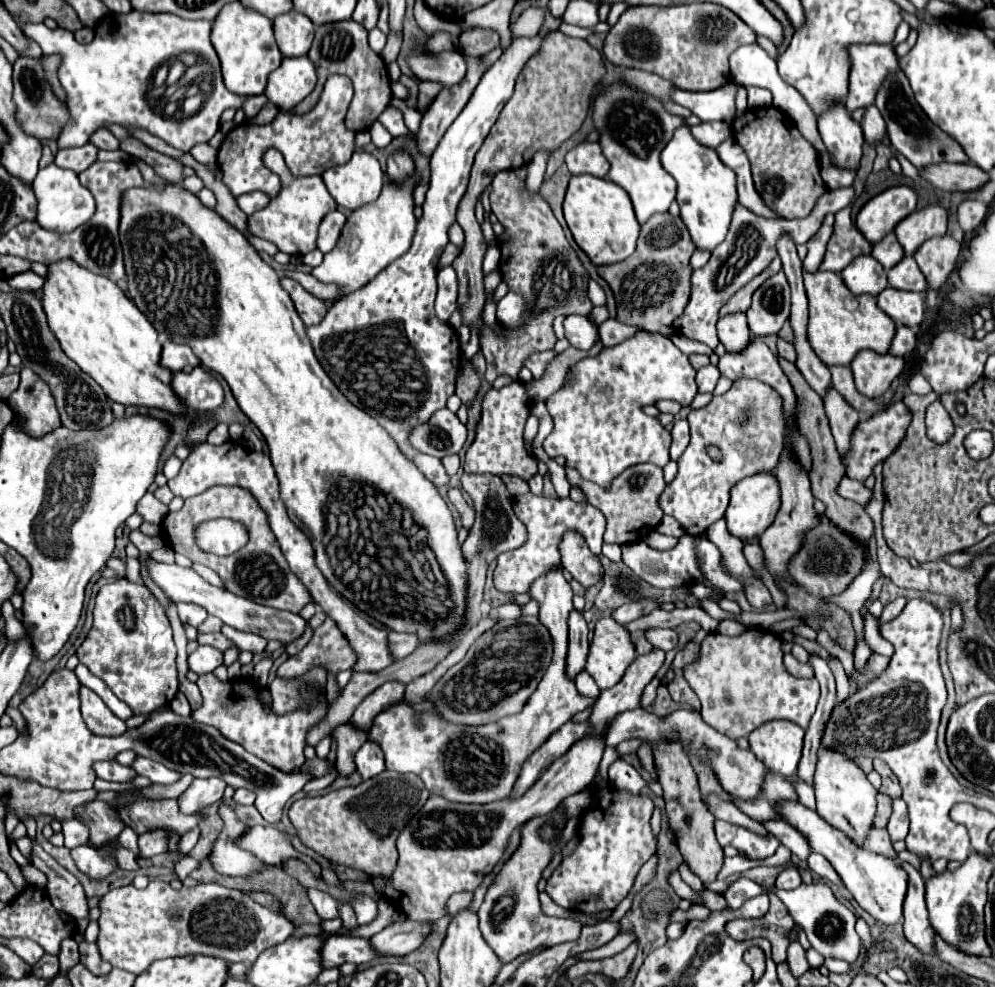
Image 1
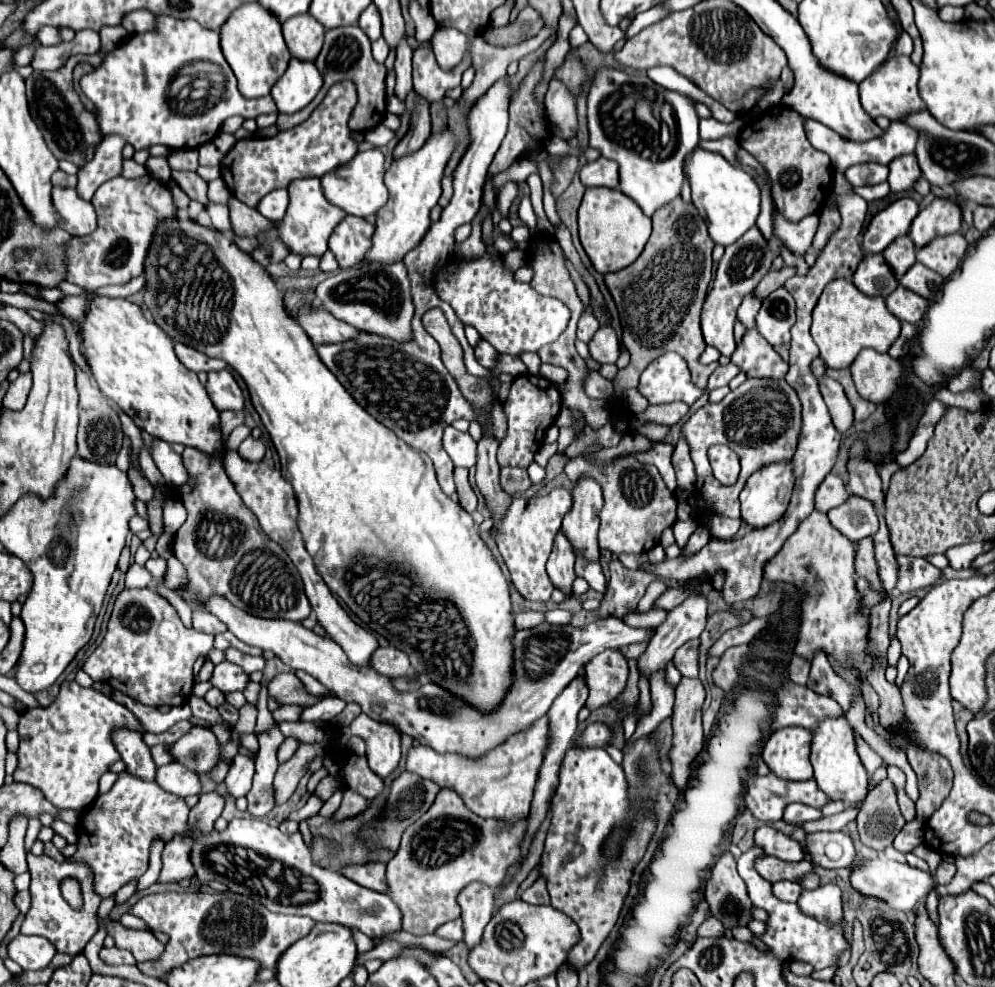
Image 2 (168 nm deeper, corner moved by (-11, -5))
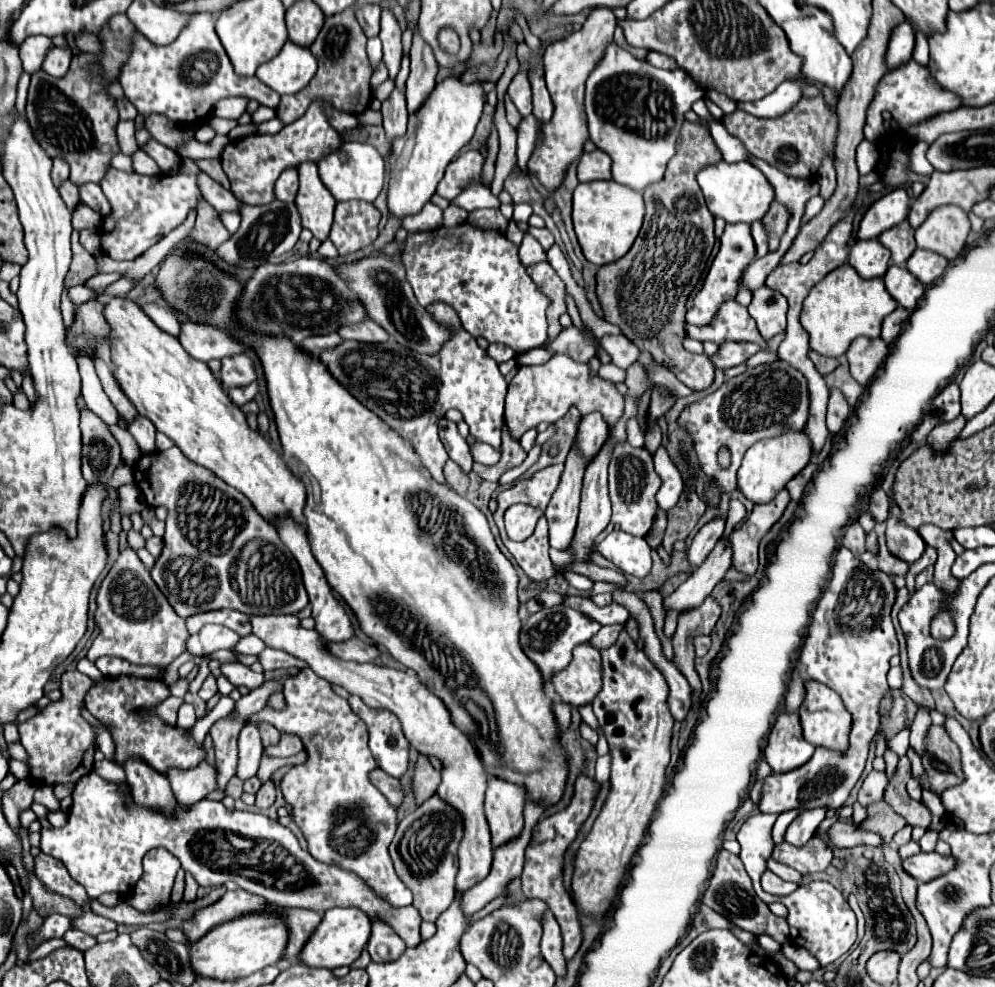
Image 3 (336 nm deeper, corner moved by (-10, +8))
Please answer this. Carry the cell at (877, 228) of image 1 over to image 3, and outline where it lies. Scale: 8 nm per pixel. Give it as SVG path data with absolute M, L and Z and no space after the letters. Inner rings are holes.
M903 188L891 190L887 196L879 198L863 216L857 236L861 240L871 240L883 234L885 230L897 226L907 218L909 212L909 196Z

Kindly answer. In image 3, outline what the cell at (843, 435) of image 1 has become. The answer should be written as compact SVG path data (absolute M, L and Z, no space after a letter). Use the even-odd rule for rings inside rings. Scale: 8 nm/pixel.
M875 488L869 496L869 514L877 524L883 524L889 518L889 498L881 488Z

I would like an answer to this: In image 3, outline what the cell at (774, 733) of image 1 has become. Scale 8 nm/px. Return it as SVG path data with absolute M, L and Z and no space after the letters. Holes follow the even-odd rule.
M783 712L769 732L763 756L773 772L783 774L803 766L813 756L813 750L815 748L803 738L799 716Z

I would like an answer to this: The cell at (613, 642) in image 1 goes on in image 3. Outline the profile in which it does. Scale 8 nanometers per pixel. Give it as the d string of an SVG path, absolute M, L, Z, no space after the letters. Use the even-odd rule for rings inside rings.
M579 644L573 650L573 660L559 674L551 676L551 684L561 702L581 706L591 702L601 686L601 656L591 644Z

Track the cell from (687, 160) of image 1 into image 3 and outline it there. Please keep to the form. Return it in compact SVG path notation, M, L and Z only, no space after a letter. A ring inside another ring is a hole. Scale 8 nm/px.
M721 160L715 166L703 168L697 174L697 180L703 190L709 212L731 224L735 224L735 222L753 224L753 222L761 220L767 214L767 210L775 198L775 192L773 192L773 186L769 184L769 180L749 162L727 164Z

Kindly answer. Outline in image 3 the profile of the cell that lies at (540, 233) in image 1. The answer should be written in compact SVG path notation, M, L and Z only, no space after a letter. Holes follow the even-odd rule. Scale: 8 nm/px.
M547 262L527 266L527 274L531 276L531 280L535 280L537 288L549 298L547 322L549 322L549 338L553 340L563 330L559 326L559 316L567 312L567 308L565 308L565 282L555 274L551 264L547 264Z

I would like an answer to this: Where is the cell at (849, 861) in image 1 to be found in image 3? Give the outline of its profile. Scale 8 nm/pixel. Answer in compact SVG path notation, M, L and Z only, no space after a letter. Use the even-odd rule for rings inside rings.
M919 852L907 860L903 860L903 868L919 882L929 882L933 878L939 878L955 868L953 856L941 856L937 852Z

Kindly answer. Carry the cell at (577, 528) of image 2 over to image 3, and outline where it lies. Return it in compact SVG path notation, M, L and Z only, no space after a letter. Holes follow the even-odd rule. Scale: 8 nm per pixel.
M591 412L591 414L583 416L579 434L577 434L577 444L579 444L579 450L583 450L583 456L595 458L595 454L607 440L607 434L609 434L609 426L607 426L603 414Z

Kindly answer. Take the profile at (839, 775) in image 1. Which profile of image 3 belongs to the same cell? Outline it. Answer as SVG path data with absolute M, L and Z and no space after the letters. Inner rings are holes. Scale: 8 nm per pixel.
M807 680L805 700L799 706L799 718L801 718L801 726L803 726L803 736L813 746L825 746L825 748L833 748L833 750L847 748L847 734L851 730L851 714L845 710L839 694L835 694L835 690L831 690L829 686L825 686L817 680Z

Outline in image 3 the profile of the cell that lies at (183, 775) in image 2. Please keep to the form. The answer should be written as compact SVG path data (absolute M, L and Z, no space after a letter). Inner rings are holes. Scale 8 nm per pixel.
M201 762L191 770L171 768L167 778L181 806L193 806L215 790L215 768L211 768L207 762Z

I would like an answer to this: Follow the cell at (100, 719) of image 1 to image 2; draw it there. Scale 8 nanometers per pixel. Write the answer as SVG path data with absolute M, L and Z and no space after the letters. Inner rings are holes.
M126 727L114 729L112 743L122 755L122 761L126 763L128 773L138 775L142 779L154 779L156 767L150 757L150 747L144 743L140 731L132 731Z

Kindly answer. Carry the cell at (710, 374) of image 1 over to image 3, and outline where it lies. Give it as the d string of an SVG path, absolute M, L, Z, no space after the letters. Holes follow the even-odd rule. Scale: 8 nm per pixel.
M725 342L723 346L719 346L717 354L711 356L711 362L715 364L715 368L733 368L749 360L759 350L761 346L755 342Z

